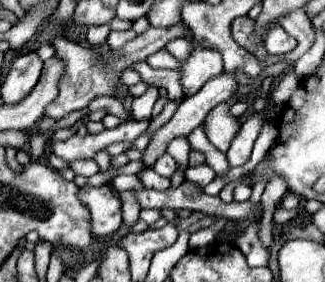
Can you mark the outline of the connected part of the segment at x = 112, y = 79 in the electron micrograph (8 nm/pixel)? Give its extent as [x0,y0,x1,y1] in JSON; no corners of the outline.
[47,25,185,121]

